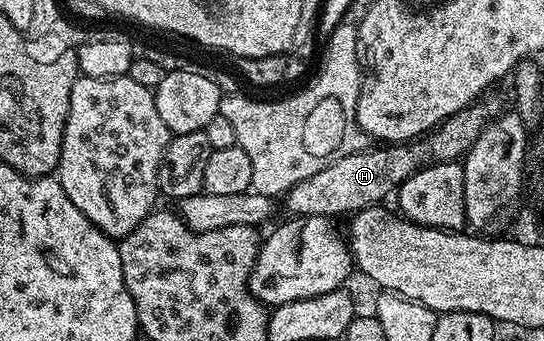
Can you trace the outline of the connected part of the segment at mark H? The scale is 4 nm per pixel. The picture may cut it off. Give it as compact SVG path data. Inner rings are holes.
M479 99L470 105L469 108L460 110L452 114L447 120L443 120L437 128L433 129L425 138L416 139L400 144L391 144L389 146L367 146L362 152L348 154L348 158L336 158L332 166L324 166L324 170L316 170L312 178L304 178L304 182L296 182L284 193L286 208L291 217L296 216L329 216L331 218L349 217L351 214L383 203L386 195L393 193L408 177L414 172L419 172L425 165L431 163L439 164L449 160L461 161L465 157L466 151L476 142L476 138L482 132L482 129L490 123L491 119L498 115L500 105L494 100Z

